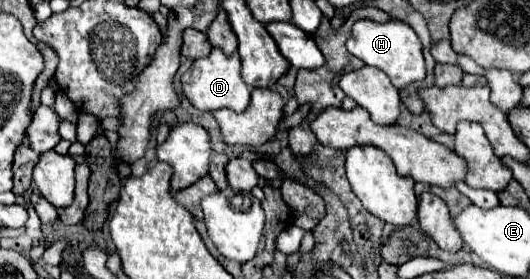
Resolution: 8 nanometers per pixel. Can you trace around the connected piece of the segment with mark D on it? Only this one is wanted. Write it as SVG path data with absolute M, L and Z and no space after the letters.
M213 48L209 56L197 58L189 70L181 76L183 96L197 108L205 112L213 112L219 108L231 108L235 112L243 112L251 100L251 88L241 78L241 60L239 54L225 56L219 48Z

